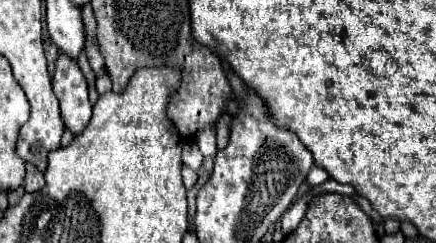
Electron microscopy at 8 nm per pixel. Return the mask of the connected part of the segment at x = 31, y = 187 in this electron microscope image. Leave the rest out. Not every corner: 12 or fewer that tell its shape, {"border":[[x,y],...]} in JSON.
{"border":[[27,163],[23,189],[35,193],[45,185],[43,173]]}

